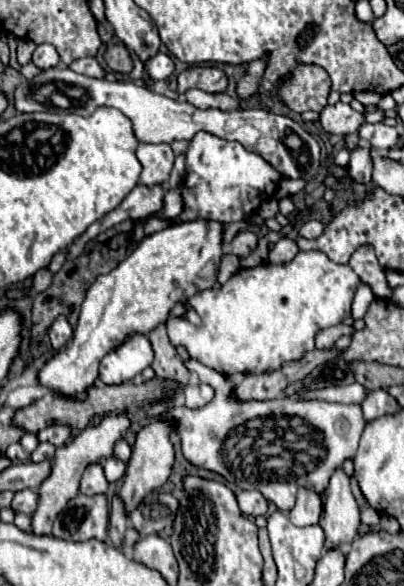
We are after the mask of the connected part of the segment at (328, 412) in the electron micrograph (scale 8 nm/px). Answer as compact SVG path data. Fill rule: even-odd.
M184 361L186 369L200 373L200 381L214 387L216 395L214 399L200 407L200 409L188 409L188 407L174 407L168 417L176 419L178 427L176 433L182 439L182 453L184 457L200 467L206 467L210 471L220 473L226 477L226 481L238 485L238 471L246 471L244 463L248 461L250 471L252 463L262 461L260 455L280 455L290 453L290 457L284 457L284 461L294 461L296 473L300 477L288 475L288 479L282 481L262 481L254 475L250 475L250 489L256 487L264 493L268 501L272 501L280 511L290 511L294 507L294 497L298 487L308 487L316 493L322 493L328 487L328 479L336 467L342 467L346 457L354 457L358 449L360 435L364 431L364 417L360 405L344 405L344 403L328 403L328 401L298 401L292 397L278 397L272 401L234 401L230 397L234 383L224 377L222 373L194 361Z

